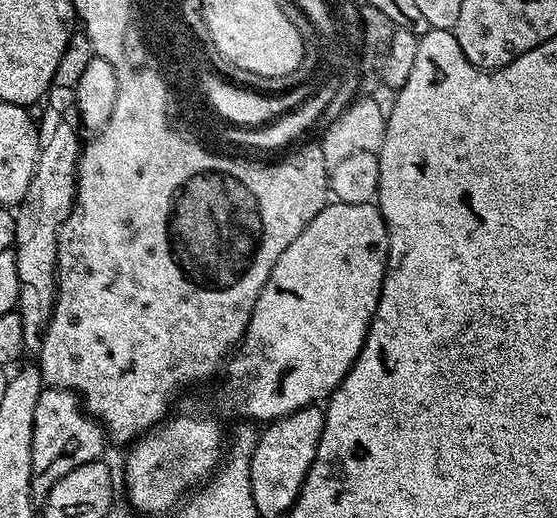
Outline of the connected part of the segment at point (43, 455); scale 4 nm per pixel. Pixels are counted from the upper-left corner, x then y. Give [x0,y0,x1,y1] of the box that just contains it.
[32,387,105,499]

